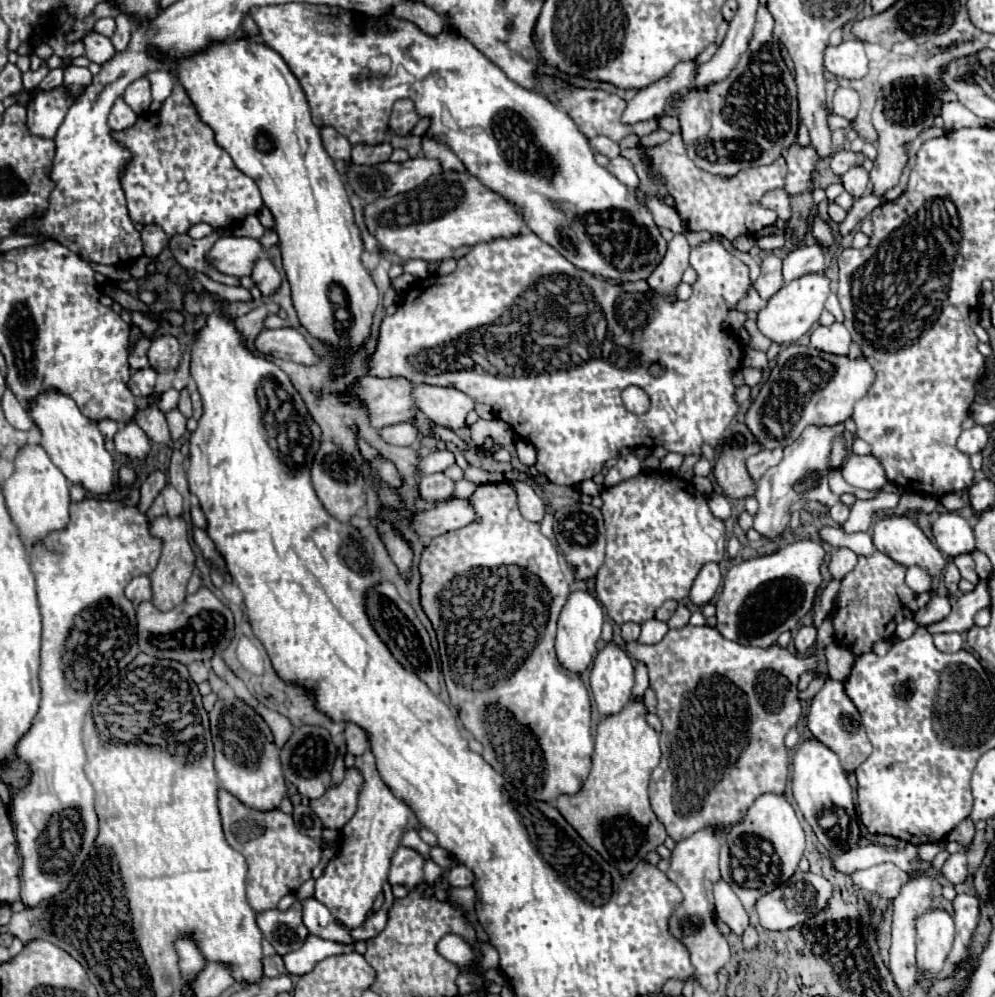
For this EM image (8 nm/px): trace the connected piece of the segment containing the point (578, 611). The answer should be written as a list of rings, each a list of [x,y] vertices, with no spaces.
[[[573,592],[561,610],[557,624],[557,642],[555,642],[557,660],[565,670],[581,674],[593,664],[597,652],[597,640],[601,636],[601,626],[603,626],[601,602],[587,592]]]

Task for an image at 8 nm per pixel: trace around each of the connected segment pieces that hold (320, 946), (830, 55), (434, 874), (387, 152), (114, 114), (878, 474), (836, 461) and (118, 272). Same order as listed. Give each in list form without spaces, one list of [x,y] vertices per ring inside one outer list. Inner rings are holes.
[[[309,934],[301,948],[283,956],[283,962],[285,962],[285,968],[289,974],[303,976],[303,974],[309,974],[317,962],[321,962],[329,956],[335,956],[335,954],[351,952],[351,950],[353,950],[353,946],[349,946],[349,944],[337,944],[337,942],[323,940],[319,936]]]
[[[845,40],[839,46],[827,46],[825,68],[833,76],[847,80],[867,76],[869,60],[865,54],[865,44],[861,40]]]
[[[427,860],[423,870],[425,870],[425,880],[427,880],[429,884],[435,884],[435,882],[441,878],[441,874],[443,874],[443,870],[441,870],[433,860]]]
[[[381,142],[381,144],[355,144],[353,150],[351,150],[351,162],[353,164],[381,164],[381,162],[387,162],[389,156],[391,156],[393,148],[389,142]]]
[[[117,98],[111,112],[109,112],[109,126],[113,130],[123,130],[123,128],[133,126],[135,120],[137,120],[137,114],[125,104],[123,98]]]
[[[851,454],[847,462],[841,466],[845,482],[849,482],[855,488],[865,488],[877,492],[883,484],[887,484],[885,472],[871,454],[869,456],[855,456]]]
[[[837,438],[833,442],[833,452],[831,452],[831,468],[839,468],[841,460],[847,456],[847,446],[841,438]]]
[[[89,262],[91,267],[104,276],[108,277],[113,281],[128,281],[131,280],[131,274],[129,274],[126,269],[119,269],[116,266],[107,266],[102,264],[95,264],[93,262]]]

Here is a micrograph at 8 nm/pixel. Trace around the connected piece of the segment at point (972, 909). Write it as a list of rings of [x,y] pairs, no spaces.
[[[957,894],[951,904],[953,904],[953,918],[955,918],[955,942],[953,942],[949,962],[955,966],[955,964],[963,962],[969,956],[967,946],[969,946],[971,934],[977,926],[979,902],[977,902],[975,896]]]

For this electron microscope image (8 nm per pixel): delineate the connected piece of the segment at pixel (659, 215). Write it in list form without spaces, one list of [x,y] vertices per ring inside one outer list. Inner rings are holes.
[[[647,200],[647,206],[649,206],[649,210],[651,210],[653,218],[655,218],[655,224],[659,228],[669,228],[673,232],[685,232],[687,230],[683,220],[677,216],[677,212],[673,208],[669,208],[669,206],[661,204],[661,202],[651,202],[651,200]]]

